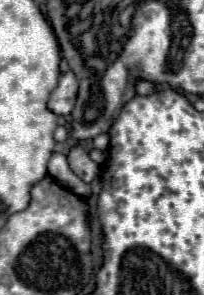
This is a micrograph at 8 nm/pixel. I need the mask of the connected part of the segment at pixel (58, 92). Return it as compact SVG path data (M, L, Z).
M67 72L59 78L57 88L51 92L49 98L49 110L57 116L67 116L73 110L77 98L77 78L73 76L73 72Z

